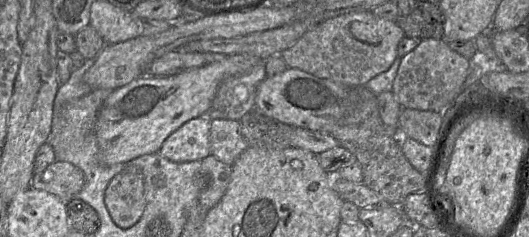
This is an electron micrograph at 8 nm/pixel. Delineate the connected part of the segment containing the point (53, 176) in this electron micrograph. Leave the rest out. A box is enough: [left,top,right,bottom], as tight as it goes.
[31,161,85,200]

